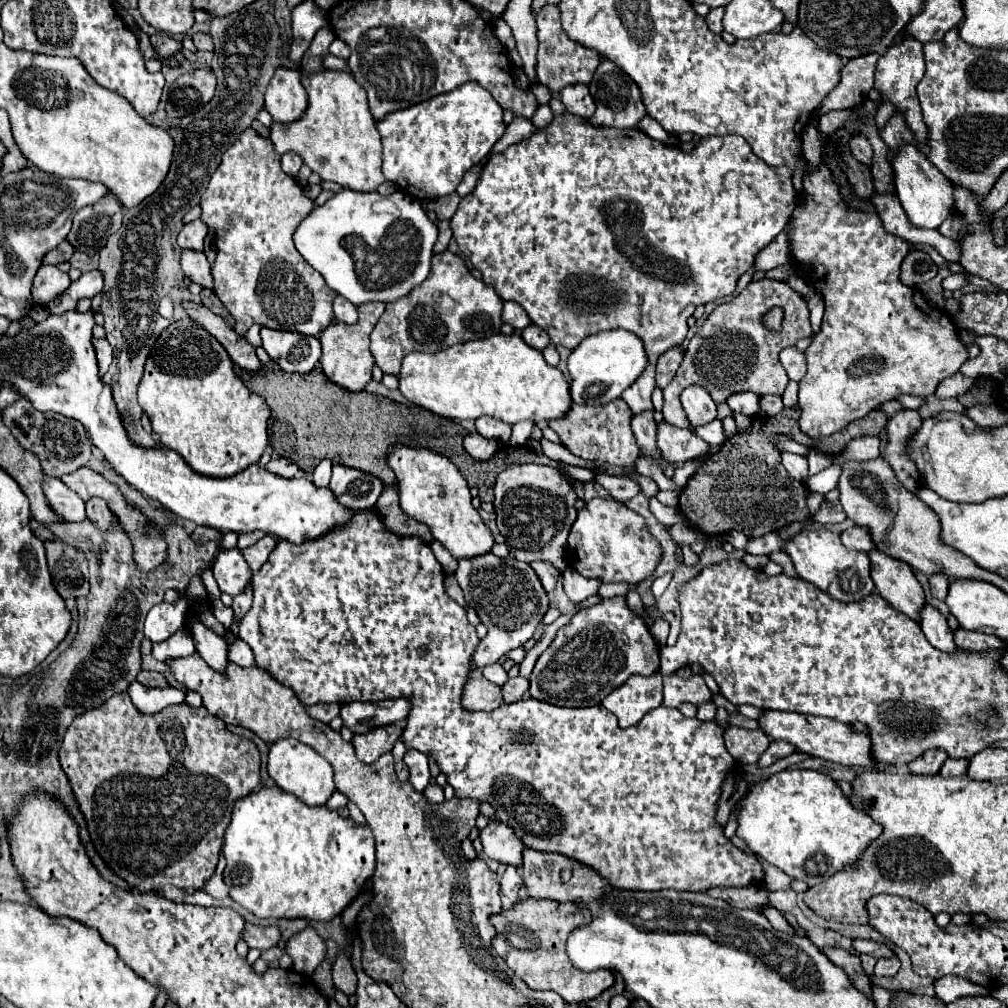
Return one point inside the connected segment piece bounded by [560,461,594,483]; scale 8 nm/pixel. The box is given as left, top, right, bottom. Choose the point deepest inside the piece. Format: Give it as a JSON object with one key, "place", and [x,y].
{"place":[578,473]}

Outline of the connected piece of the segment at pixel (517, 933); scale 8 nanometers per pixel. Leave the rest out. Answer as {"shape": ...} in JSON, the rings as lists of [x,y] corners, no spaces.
{"shape":[[[522,899],[512,909],[504,909],[496,915],[490,915],[490,923],[496,927],[496,937],[492,939],[494,951],[506,961],[506,965],[522,979],[526,985],[538,991],[554,991],[566,1003],[580,1003],[598,997],[614,983],[610,971],[578,971],[570,959],[566,959],[564,941],[566,935],[590,921],[590,909],[578,907],[576,903],[558,903],[558,901],[540,901],[540,899]]]}

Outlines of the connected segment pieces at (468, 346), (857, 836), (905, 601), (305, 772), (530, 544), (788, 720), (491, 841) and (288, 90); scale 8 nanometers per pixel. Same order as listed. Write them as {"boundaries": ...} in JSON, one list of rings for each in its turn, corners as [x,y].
{"boundaries":[[[[498,333],[484,341],[468,341],[438,353],[410,353],[402,361],[402,371],[398,379],[400,379],[400,391],[408,401],[440,417],[478,419],[482,415],[494,415],[494,419],[514,425],[520,421],[530,421],[530,419],[536,423],[560,419],[572,409],[570,383],[566,381],[564,373],[558,367],[548,365],[542,353],[526,345],[520,335]]],[[[786,769],[774,773],[772,777],[756,785],[744,797],[742,811],[738,817],[738,831],[736,831],[736,835],[746,841],[752,853],[762,857],[770,865],[782,869],[786,875],[806,881],[810,887],[824,883],[826,879],[834,877],[838,871],[846,867],[858,865],[862,853],[880,833],[882,833],[882,825],[876,823],[864,811],[852,807],[848,797],[842,793],[842,789],[836,785],[836,781],[830,775],[810,769],[792,769],[792,771]]],[[[872,549],[868,557],[872,567],[872,581],[880,597],[884,597],[892,607],[910,619],[918,621],[918,611],[926,601],[922,585],[916,581],[910,565],[896,561],[878,549]]],[[[280,739],[270,747],[268,773],[282,791],[292,793],[306,805],[324,805],[328,797],[334,793],[332,765],[324,757],[318,757],[318,753],[312,751],[312,747],[300,743],[298,739]]],[[[512,465],[496,477],[494,511],[500,535],[506,539],[510,555],[518,561],[550,561],[560,571],[566,569],[564,553],[572,523],[578,517],[578,495],[562,471],[546,465]]],[[[762,711],[758,719],[760,729],[772,741],[788,741],[798,751],[808,753],[812,757],[820,757],[840,765],[864,765],[870,767],[874,761],[870,759],[870,737],[866,733],[854,733],[850,725],[838,723],[834,719],[820,719],[812,715],[798,715],[798,713],[782,713],[782,711]]],[[[490,819],[490,823],[480,831],[480,841],[484,845],[484,853],[490,859],[520,867],[524,847],[522,843],[518,843],[518,837],[514,835],[514,831],[510,831],[510,827],[506,827],[504,823]]],[[[278,67],[264,93],[264,107],[274,121],[294,121],[308,107],[306,91],[300,83],[300,71]]]]}

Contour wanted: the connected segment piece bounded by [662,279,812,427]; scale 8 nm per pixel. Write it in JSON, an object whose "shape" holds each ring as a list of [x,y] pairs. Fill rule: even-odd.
{"shape":[[[772,279],[752,281],[744,291],[740,291],[738,297],[718,305],[708,315],[698,333],[690,339],[690,345],[686,347],[686,355],[674,379],[664,389],[664,409],[662,409],[664,421],[674,427],[690,425],[680,405],[680,393],[690,385],[700,385],[708,389],[708,393],[712,393],[714,403],[724,403],[730,395],[740,391],[752,391],[758,397],[764,395],[782,397],[788,385],[788,375],[778,355],[782,349],[796,345],[796,341],[806,337],[812,337],[812,325],[806,301],[796,291],[792,291],[784,281],[772,281]],[[774,305],[788,307],[788,317],[784,317],[780,333],[768,331],[760,323],[760,317]]]}

